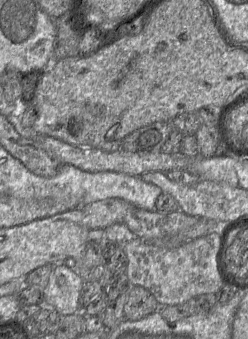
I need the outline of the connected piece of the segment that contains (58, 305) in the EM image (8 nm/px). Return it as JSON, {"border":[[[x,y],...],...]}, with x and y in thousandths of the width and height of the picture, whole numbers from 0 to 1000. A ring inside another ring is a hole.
{"border":[[[258,776],[214,782],[198,832],[173,855],[177,900],[214,906],[242,929],[323,917],[323,867],[339,829]]]}

